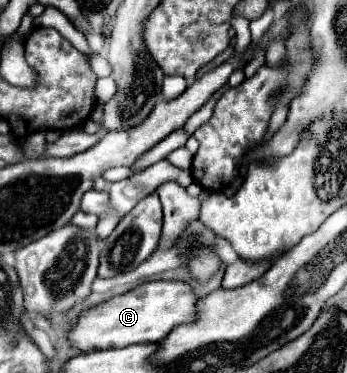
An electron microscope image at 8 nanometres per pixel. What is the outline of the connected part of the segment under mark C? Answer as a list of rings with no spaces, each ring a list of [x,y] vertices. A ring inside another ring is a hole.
[[[157,280],[145,282],[135,290],[115,296],[95,308],[81,312],[69,332],[69,342],[79,352],[123,348],[131,344],[161,342],[175,326],[193,322],[197,318],[197,296],[191,286],[181,280]]]

